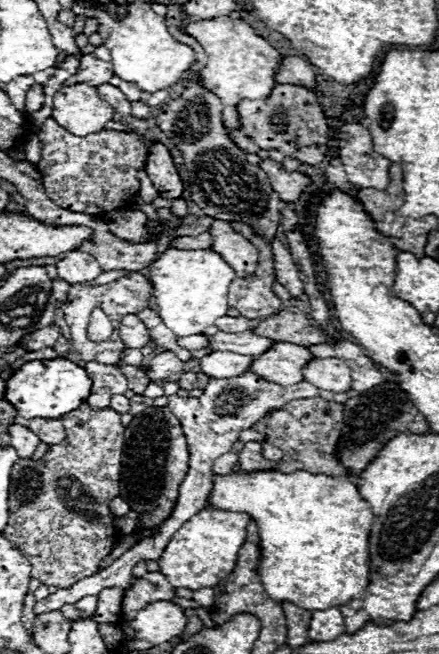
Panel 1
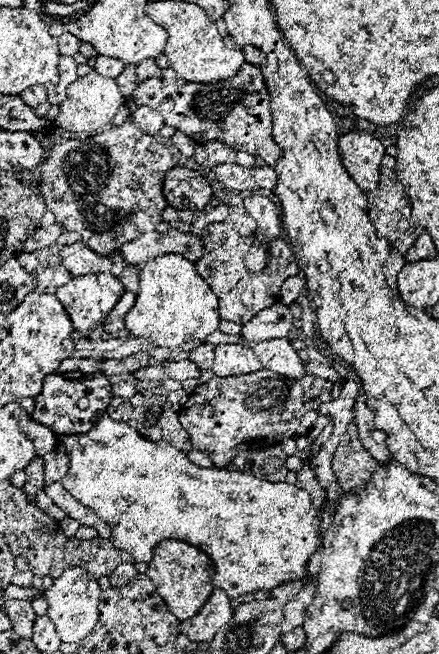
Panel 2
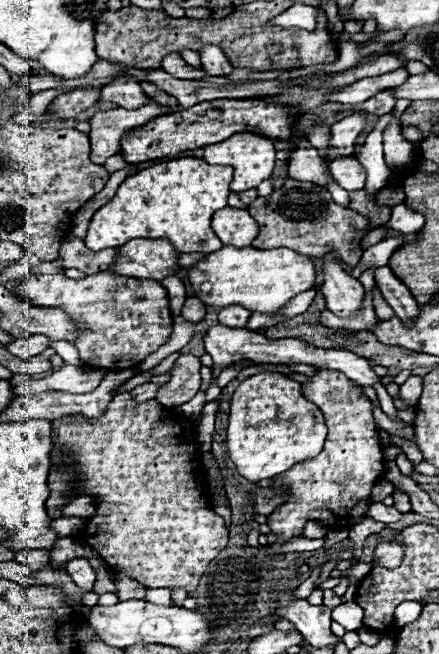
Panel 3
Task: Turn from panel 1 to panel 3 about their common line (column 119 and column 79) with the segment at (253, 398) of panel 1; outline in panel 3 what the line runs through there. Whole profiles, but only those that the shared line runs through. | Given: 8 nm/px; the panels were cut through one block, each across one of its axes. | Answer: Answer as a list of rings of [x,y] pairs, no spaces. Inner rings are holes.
[[[74,558],[68,562],[68,568],[66,572],[72,576],[72,580],[84,588],[84,590],[92,590],[94,582],[96,582],[96,574],[92,570],[92,566],[88,564],[86,558]]]

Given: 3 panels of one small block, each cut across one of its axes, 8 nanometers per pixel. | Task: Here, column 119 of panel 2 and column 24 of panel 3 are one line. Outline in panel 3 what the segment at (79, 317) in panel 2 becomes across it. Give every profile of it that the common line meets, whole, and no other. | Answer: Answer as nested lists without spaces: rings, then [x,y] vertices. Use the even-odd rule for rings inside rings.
[[[98,272],[94,276],[86,276],[82,280],[66,278],[64,274],[50,274],[50,276],[30,276],[18,288],[12,290],[16,296],[26,298],[28,302],[42,306],[42,308],[60,308],[68,312],[68,316],[86,332],[82,330],[74,342],[78,348],[78,358],[84,366],[92,368],[108,368],[108,370],[124,370],[140,364],[146,356],[156,352],[158,338],[164,340],[172,332],[173,314],[170,310],[168,292],[156,280],[134,280],[126,276],[116,276],[110,272]]]

